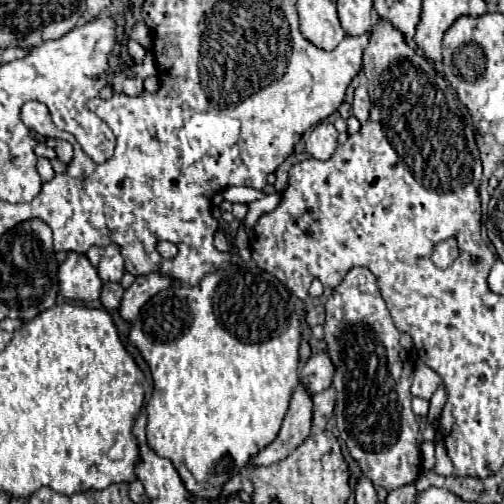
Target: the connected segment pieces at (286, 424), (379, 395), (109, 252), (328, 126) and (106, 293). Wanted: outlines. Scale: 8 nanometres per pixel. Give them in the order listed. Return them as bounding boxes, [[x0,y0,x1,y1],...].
[[249,385,313,467],[325,267,421,491],[99,245,125,281],[305,121,337,159],[101,283,125,309]]

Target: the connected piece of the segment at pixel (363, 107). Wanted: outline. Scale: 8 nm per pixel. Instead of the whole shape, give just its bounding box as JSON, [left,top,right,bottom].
[353,85,371,125]

